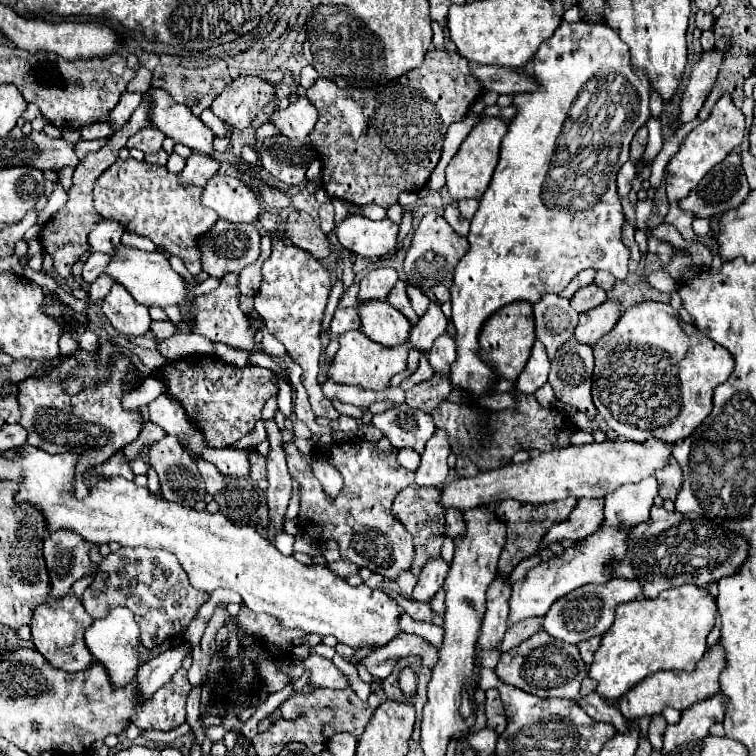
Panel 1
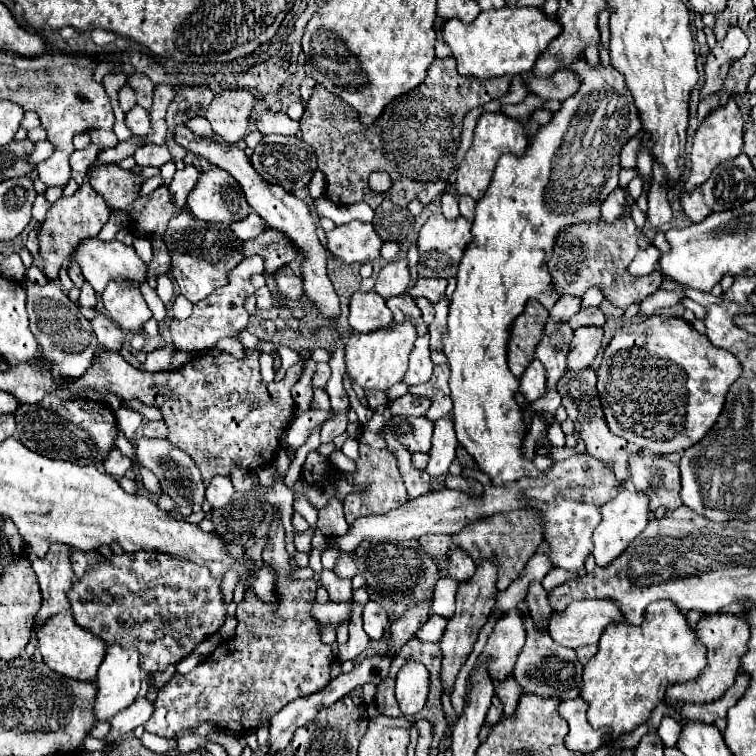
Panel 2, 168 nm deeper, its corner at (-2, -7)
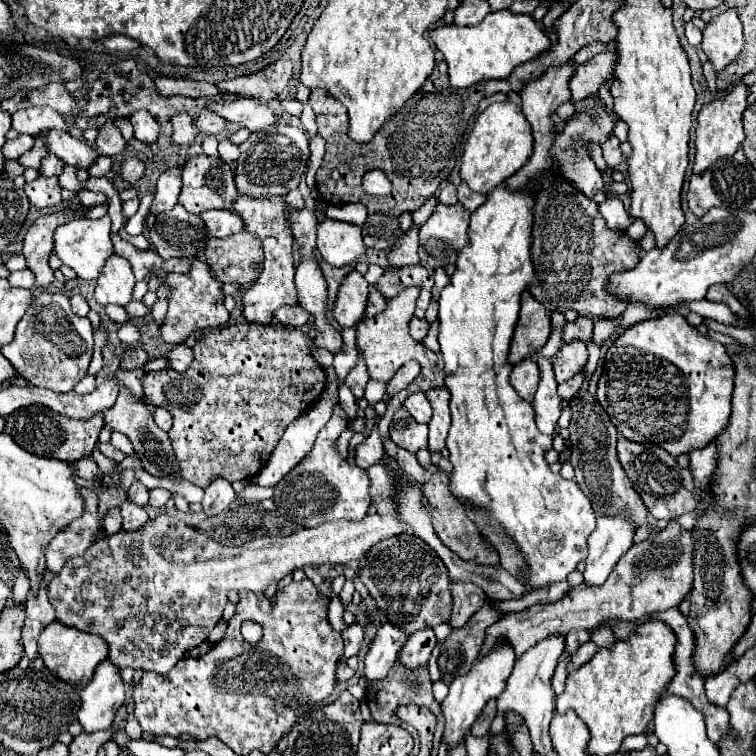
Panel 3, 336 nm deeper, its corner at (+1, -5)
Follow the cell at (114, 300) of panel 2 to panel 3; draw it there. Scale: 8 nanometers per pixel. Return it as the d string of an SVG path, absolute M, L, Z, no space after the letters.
M111 255L105 265L101 275L97 277L97 287L95 287L95 299L101 305L127 305L131 301L131 291L135 285L135 277L131 273L131 265L125 257Z

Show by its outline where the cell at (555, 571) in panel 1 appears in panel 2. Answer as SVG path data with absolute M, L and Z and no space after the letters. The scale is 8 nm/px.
M518 609L500 617L492 629L480 659L488 661L488 671L496 679L504 679L512 673L514 661L524 645L524 615Z

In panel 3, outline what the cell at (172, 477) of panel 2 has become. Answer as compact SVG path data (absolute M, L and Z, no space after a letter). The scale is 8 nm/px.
M119 387L119 395L117 395L115 405L111 409L107 409L103 413L103 417L105 417L105 423L113 427L113 431L119 431L119 433L123 433L131 439L135 453L141 457L145 471L149 471L155 477L169 477L169 479L179 477L179 465L177 465L177 459L175 459L175 453L173 453L173 447L171 447L169 435L155 425L153 415L147 409L145 401L135 399L129 389Z

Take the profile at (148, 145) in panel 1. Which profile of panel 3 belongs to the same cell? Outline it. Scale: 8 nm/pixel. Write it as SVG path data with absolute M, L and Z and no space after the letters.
M125 157L123 165L119 169L119 175L123 177L125 183L135 185L145 175L145 161L141 161L137 157Z

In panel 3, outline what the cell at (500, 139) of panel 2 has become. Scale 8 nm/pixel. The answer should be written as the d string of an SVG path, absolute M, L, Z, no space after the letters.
M491 103L475 121L473 131L465 143L463 159L461 159L461 179L479 193L489 193L505 179L509 179L515 171L519 171L533 151L533 135L531 125L527 123L519 105Z

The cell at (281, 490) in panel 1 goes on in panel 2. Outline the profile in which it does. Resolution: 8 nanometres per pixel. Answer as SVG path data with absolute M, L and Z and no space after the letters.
M274 507L274 519L262 559L264 563L270 563L278 573L278 579L282 579L284 601L278 607L278 613L270 613L268 605L262 605L252 593L246 593L236 609L236 637L220 643L212 657L190 673L174 673L154 701L154 713L144 725L148 733L170 739L180 731L198 727L206 721L242 735L248 729L256 729L262 717L270 719L286 703L324 689L330 681L332 651L328 645L320 643L318 625L314 625L310 613L306 613L306 601L314 599L318 585L314 579L292 579L294 569L290 567L290 555L284 545L284 525L278 507Z

